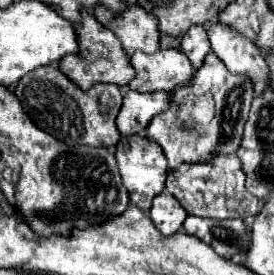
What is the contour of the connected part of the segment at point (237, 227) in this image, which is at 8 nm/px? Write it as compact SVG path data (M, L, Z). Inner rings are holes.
M188 216L182 228L210 244L222 258L230 258L238 252L246 252L250 246L250 232L244 220L212 220L200 216Z

